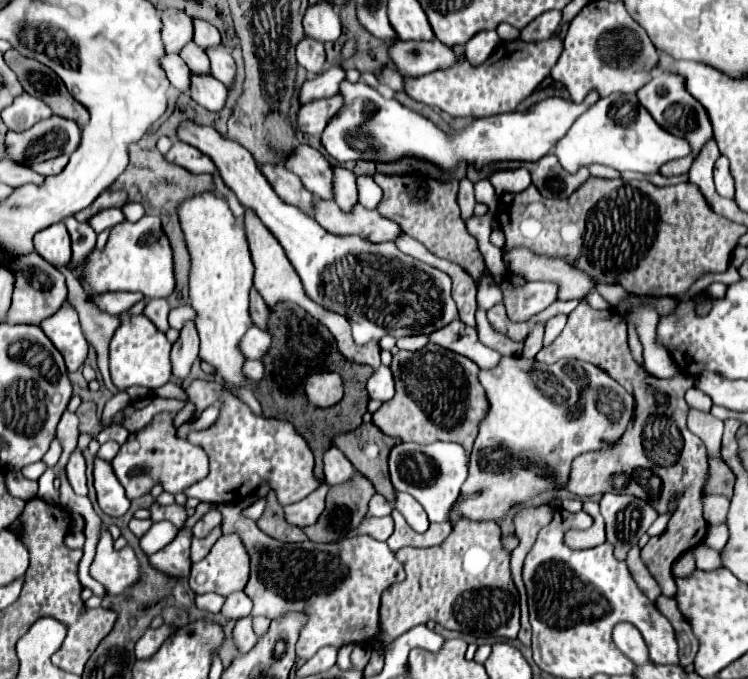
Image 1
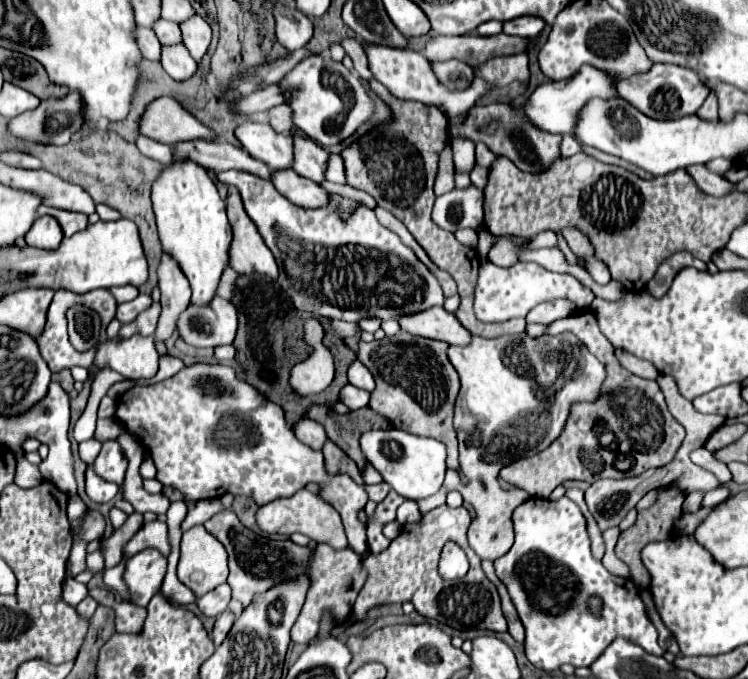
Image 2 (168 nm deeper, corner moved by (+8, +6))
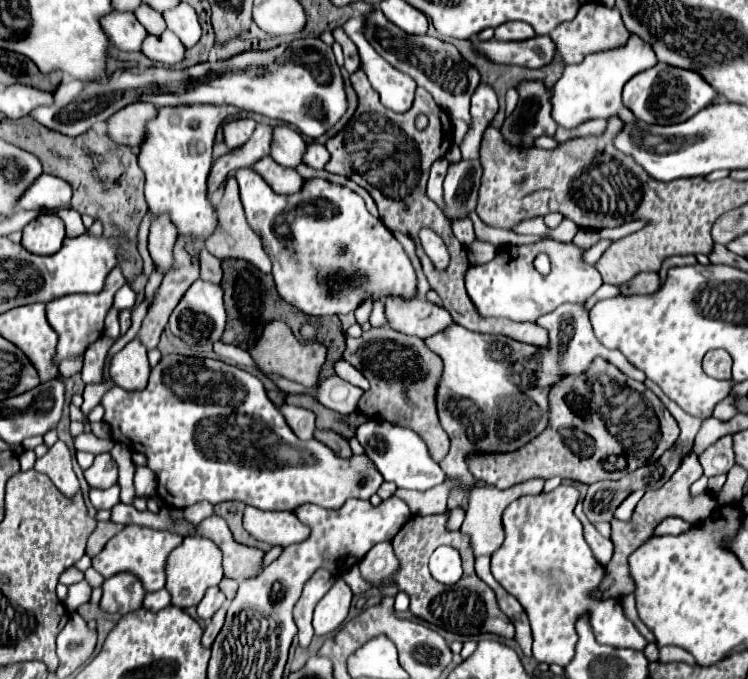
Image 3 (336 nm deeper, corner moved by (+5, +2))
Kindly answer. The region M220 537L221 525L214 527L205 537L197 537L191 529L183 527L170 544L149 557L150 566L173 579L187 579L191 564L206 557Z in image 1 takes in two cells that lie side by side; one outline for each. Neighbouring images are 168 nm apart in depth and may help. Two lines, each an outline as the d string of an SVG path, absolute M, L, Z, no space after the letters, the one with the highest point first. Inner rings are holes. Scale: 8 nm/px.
M221 525L214 527L205 537L192 535L190 539L190 561L193 563L200 562L220 537L222 537Z
M179 529L178 534L170 544L149 557L150 566L155 570L168 575L173 579L187 579L190 575L190 539L193 535L191 529Z

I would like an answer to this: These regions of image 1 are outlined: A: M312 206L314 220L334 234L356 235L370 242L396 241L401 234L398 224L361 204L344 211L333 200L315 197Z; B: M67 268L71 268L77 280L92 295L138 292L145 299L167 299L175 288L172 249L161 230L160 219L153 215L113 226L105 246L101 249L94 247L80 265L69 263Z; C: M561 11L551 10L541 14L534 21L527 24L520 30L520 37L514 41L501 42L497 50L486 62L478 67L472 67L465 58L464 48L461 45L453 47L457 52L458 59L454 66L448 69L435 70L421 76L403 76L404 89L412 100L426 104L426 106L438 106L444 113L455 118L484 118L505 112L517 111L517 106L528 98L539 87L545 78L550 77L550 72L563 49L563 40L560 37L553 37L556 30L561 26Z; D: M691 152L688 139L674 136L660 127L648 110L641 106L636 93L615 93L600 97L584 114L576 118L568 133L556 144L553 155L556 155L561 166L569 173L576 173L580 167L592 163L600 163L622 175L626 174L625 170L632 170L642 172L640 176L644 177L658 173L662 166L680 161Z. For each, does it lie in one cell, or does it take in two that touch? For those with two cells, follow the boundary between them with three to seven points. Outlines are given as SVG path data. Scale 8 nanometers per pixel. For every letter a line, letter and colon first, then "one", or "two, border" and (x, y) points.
A: one
B: one
C: two, border (552, 37), (533, 42), (525, 42), (519, 39)
D: one

